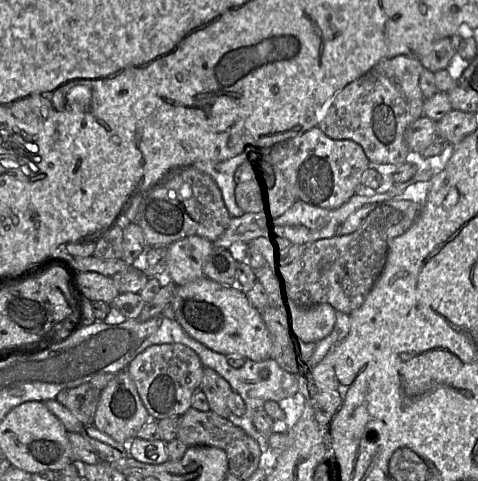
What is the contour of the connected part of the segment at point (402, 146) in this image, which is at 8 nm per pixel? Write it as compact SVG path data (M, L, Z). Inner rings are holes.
M406 55L383 59L360 78L346 85L335 97L319 128L330 138L350 139L361 145L371 163L400 165L405 162L409 148L404 139L406 128L423 115L425 97L420 88L421 61Z

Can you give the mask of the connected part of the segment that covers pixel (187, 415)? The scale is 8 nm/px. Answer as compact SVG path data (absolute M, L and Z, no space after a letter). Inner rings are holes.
M191 407L179 417L176 439L187 448L203 447L222 450L227 444L248 436L241 428L232 425L210 411L200 412Z

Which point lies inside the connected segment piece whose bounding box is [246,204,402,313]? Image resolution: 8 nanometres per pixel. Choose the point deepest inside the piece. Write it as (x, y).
(341, 270)

